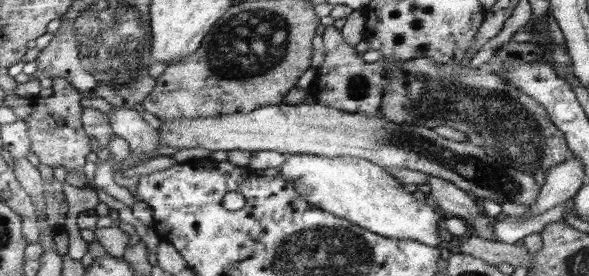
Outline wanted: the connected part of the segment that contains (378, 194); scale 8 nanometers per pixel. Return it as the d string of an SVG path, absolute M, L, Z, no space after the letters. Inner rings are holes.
M297 154L290 155L288 160L280 167L281 174L287 181L294 183L295 188L303 199L309 204L324 209L337 217L352 221L377 235L389 239L409 239L419 241L425 245L432 245L433 248L439 246L439 223L443 215L435 211L435 207L430 200L421 203L415 199L409 191L401 187L401 181L389 174L384 166L359 159L358 157L321 157L320 154Z

